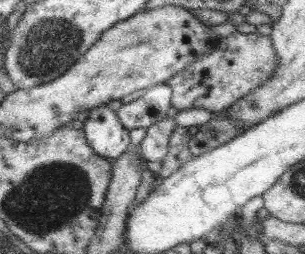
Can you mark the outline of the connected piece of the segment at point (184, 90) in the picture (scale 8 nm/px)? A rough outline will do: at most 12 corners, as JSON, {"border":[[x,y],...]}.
{"border":[[220,37],[166,82],[179,111],[221,112],[273,78],[272,40]]}

